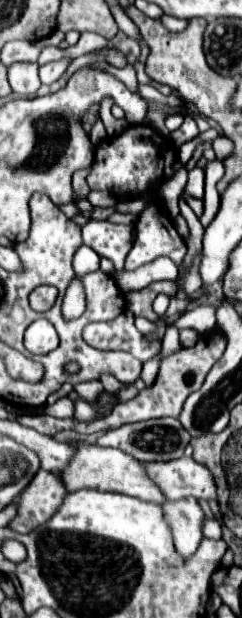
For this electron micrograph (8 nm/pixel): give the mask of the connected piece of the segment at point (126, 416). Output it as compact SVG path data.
M222 332L202 334L200 340L196 342L196 346L180 348L178 352L174 352L174 354L166 356L164 360L160 360L158 378L156 378L156 384L152 388L142 390L136 398L114 406L110 416L100 418L96 422L74 422L74 418L58 420L58 418L52 418L52 416L46 416L46 414L20 414L20 416L16 416L16 420L30 426L30 428L34 428L34 430L38 430L40 434L56 436L62 430L74 430L74 432L80 432L80 434L94 434L94 432L106 432L110 428L116 428L116 426L122 426L122 424L128 424L128 422L152 420L152 418L162 418L162 416L178 416L180 410L182 410L184 400L202 386L206 374L220 360L224 348L226 348L226 338L224 338Z

